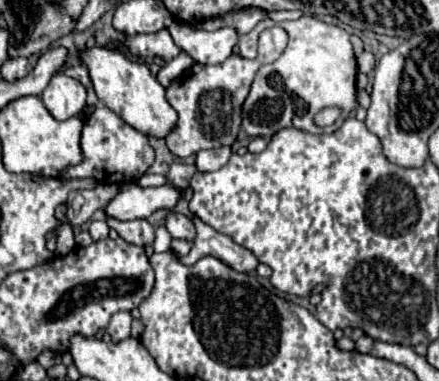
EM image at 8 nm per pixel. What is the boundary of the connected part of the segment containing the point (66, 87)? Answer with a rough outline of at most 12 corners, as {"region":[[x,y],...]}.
{"region":[[55,73],[41,99],[55,119],[85,107],[85,87]]}

